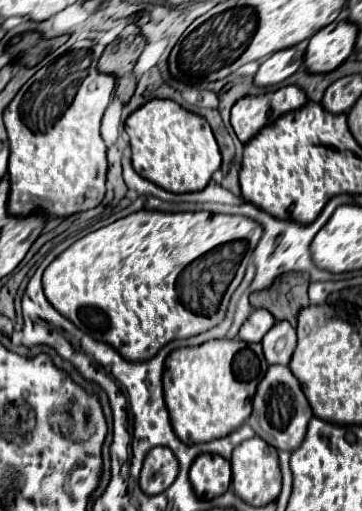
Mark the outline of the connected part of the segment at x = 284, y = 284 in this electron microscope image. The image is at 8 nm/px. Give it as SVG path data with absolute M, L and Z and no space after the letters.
M304 272L284 274L268 290L254 292L250 296L250 304L252 308L266 308L276 320L288 320L292 326L296 326L300 308L310 304L308 284L310 276Z

